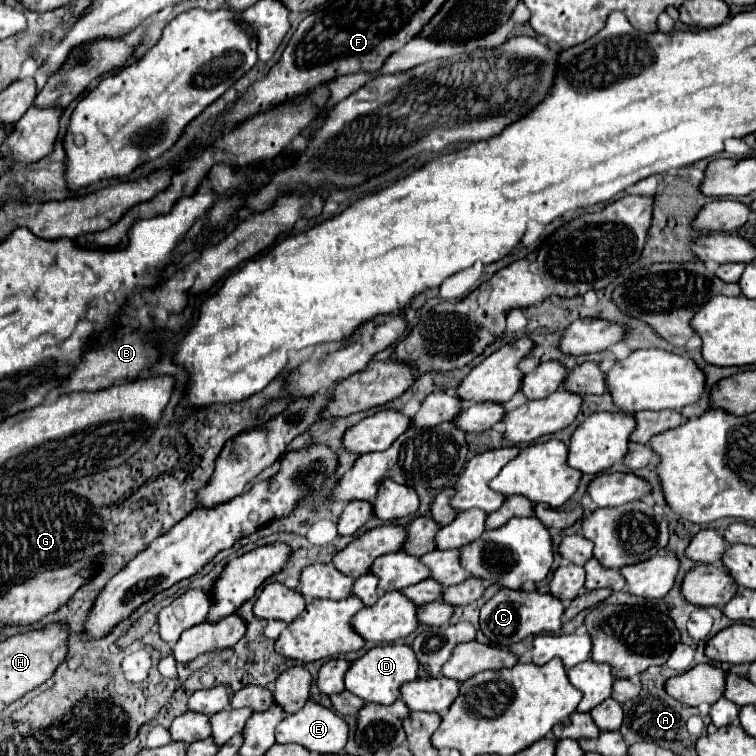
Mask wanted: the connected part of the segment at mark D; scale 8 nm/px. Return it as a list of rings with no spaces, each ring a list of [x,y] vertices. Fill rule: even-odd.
[[[383,644],[375,646],[365,656],[355,660],[345,676],[345,688],[353,692],[355,696],[363,698],[365,702],[377,702],[377,704],[393,704],[399,698],[399,688],[417,678],[419,662],[411,646],[405,644]]]

